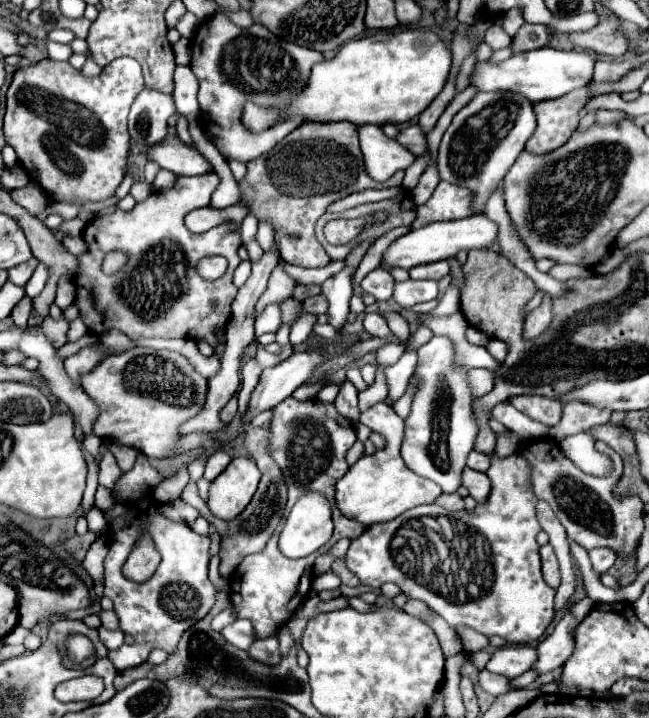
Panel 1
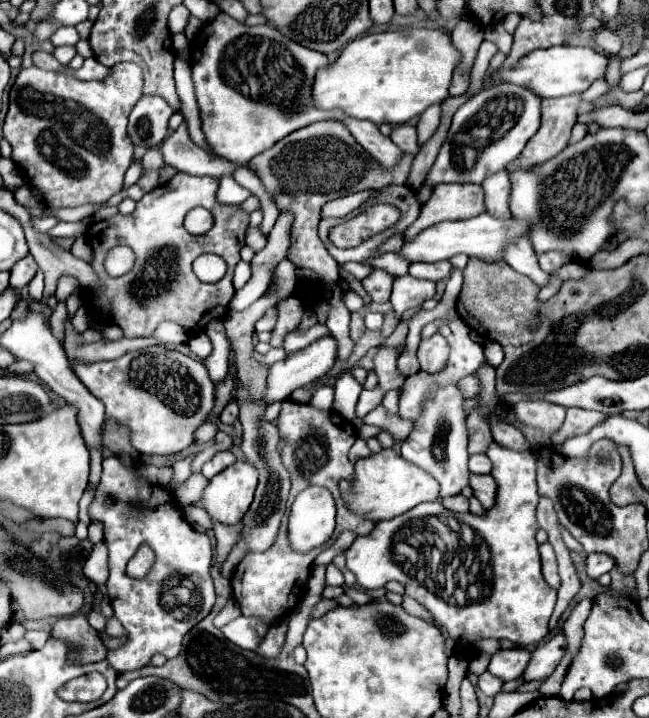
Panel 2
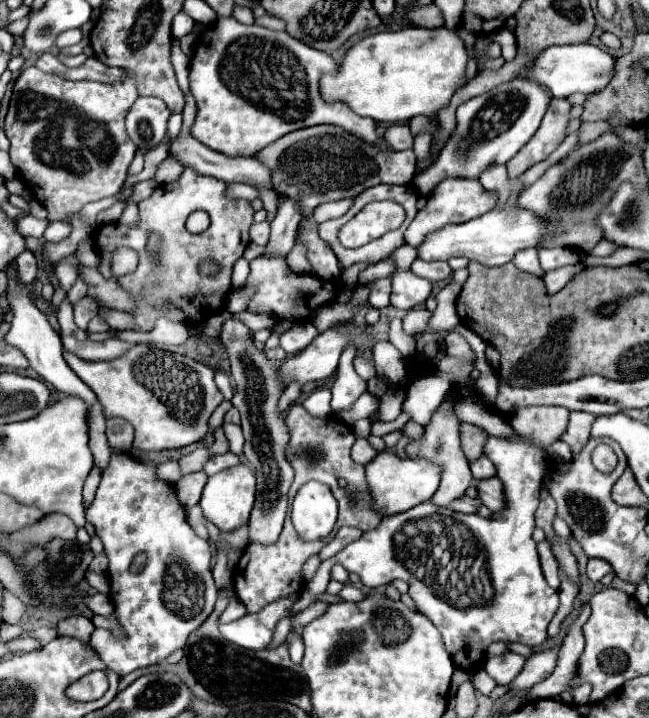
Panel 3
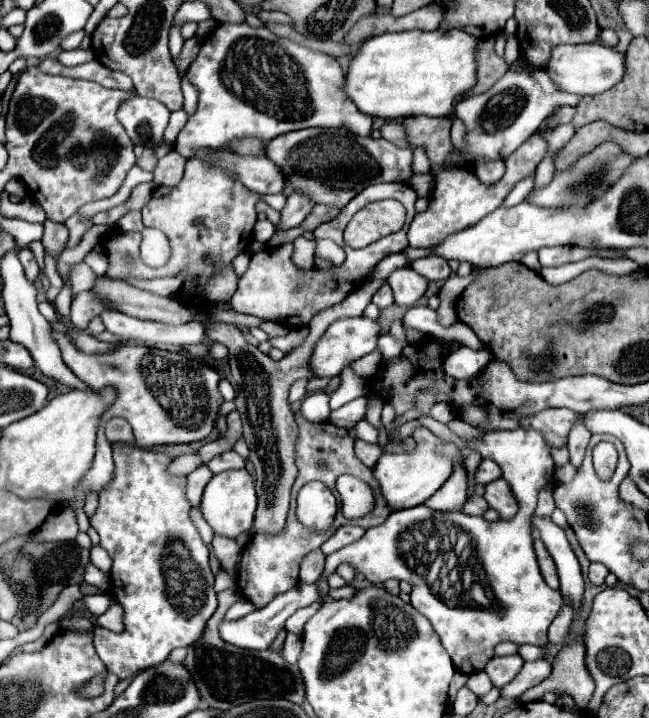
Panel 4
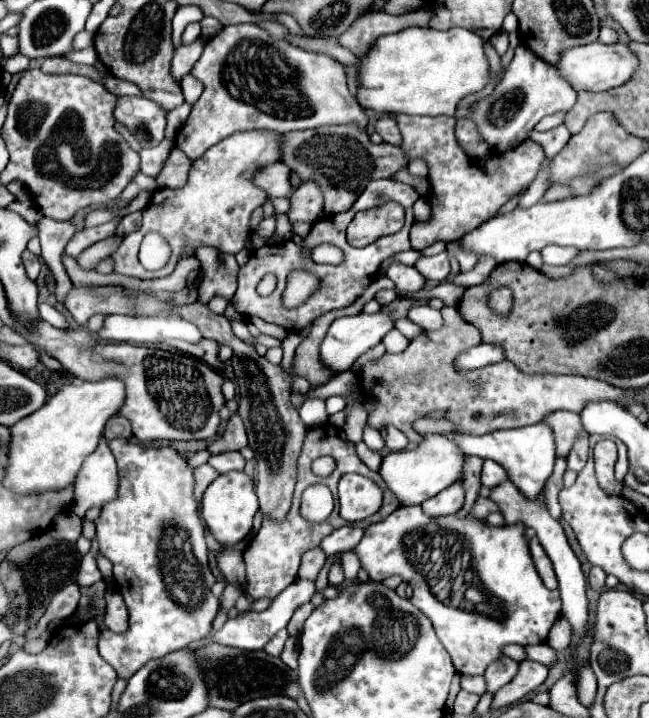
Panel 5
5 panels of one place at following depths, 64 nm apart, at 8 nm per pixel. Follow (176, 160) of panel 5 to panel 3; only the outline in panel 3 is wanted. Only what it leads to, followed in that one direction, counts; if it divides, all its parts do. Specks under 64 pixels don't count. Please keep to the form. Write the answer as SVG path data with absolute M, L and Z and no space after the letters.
M168 156L168 158L160 164L160 168L158 168L158 172L156 172L156 176L154 176L154 178L158 178L158 184L174 182L174 180L176 180L176 176L180 176L180 174L182 174L182 170L184 170L184 168L180 168L180 164Z

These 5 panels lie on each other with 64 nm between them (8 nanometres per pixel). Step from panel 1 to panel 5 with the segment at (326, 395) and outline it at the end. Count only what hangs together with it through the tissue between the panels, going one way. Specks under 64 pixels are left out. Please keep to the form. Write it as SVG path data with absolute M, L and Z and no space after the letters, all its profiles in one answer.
M306 398L300 408L300 418L306 426L322 426L328 422L326 402L322 398Z

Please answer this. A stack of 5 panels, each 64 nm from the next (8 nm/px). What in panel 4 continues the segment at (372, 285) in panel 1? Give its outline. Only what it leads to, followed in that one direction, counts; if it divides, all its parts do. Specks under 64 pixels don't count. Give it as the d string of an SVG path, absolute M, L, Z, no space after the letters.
M384 282L382 286L380 286L380 290L374 294L374 298L372 298L372 302L382 310L382 308L388 308L388 306L392 306L394 304L394 298L392 298L392 290L390 290L390 286L388 286L388 282Z

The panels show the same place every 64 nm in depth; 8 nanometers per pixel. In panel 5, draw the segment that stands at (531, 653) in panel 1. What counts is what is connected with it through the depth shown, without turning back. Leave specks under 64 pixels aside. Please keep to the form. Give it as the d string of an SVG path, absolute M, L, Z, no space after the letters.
M502 656L502 658L494 660L494 662L486 668L486 674L484 674L484 678L486 678L486 682L488 682L488 690L490 690L490 692L496 692L496 690L502 688L504 684L508 684L508 682L516 676L518 666L520 666L520 662L508 658L508 656Z

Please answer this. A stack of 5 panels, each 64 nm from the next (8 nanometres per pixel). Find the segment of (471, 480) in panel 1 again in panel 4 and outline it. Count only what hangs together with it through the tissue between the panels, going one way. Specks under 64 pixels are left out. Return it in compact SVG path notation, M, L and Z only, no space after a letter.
M502 478L484 486L484 500L504 520L508 520L508 518L512 518L516 514L516 500L514 500L514 496L510 492L510 486Z

